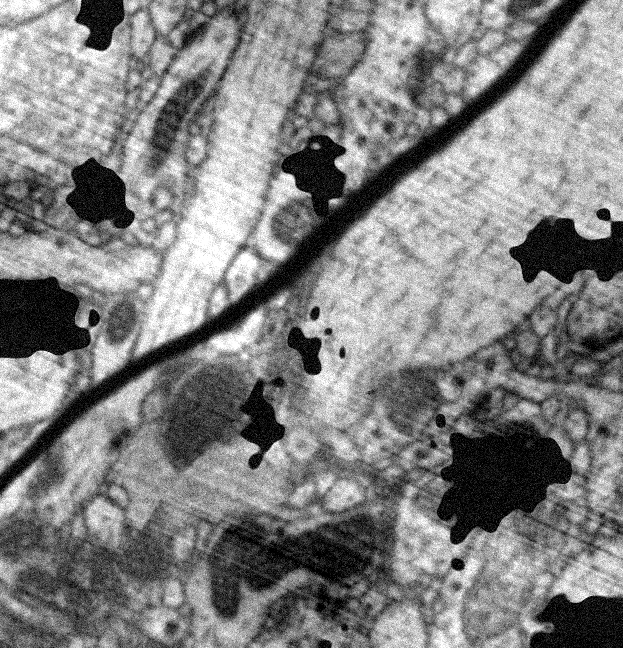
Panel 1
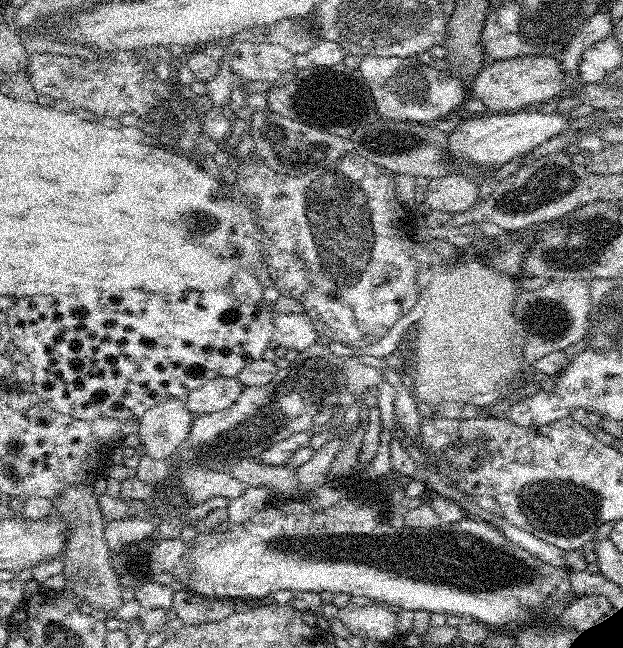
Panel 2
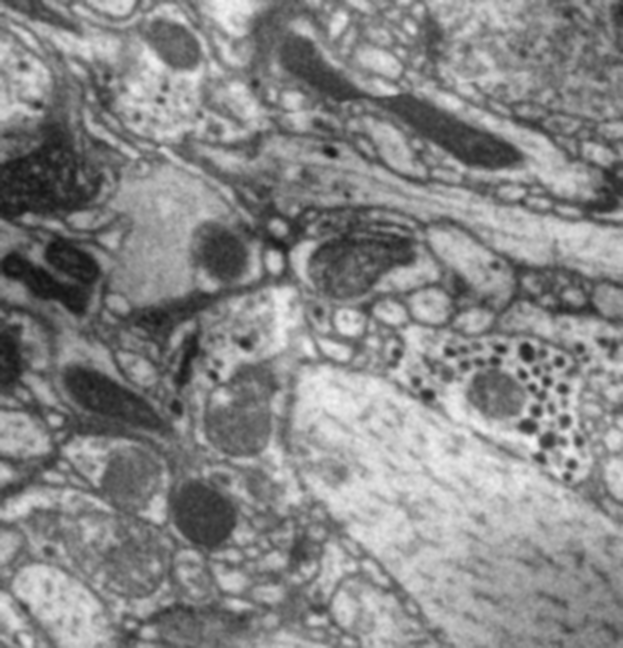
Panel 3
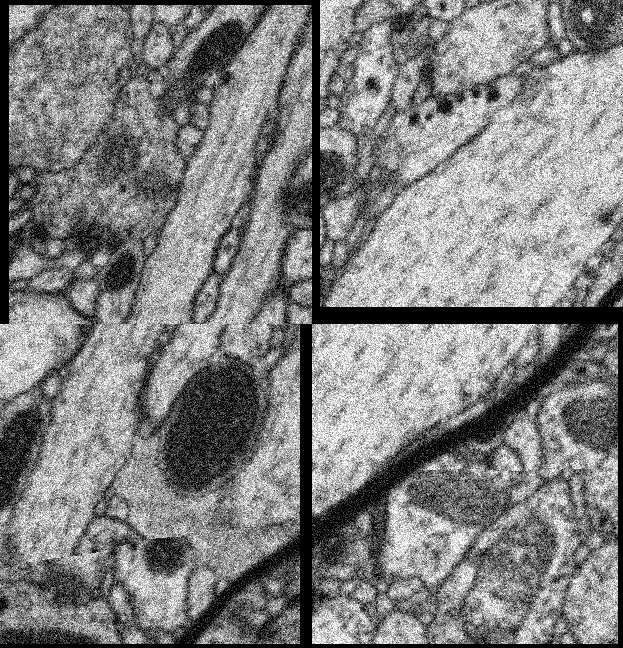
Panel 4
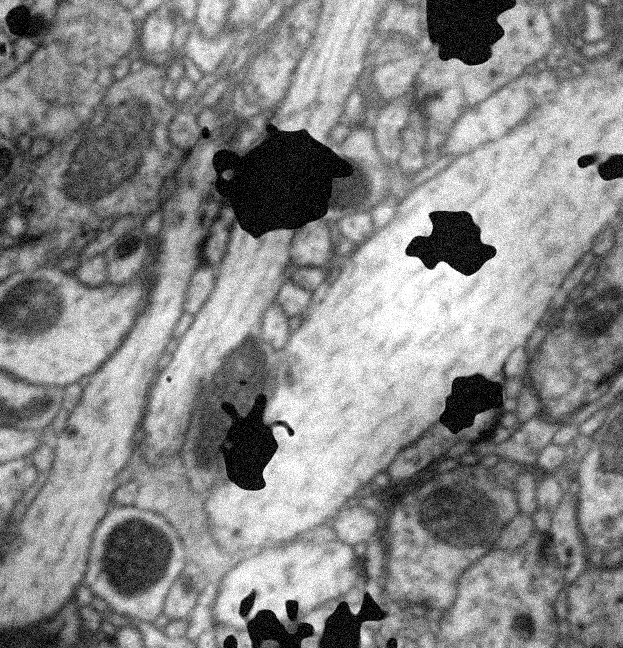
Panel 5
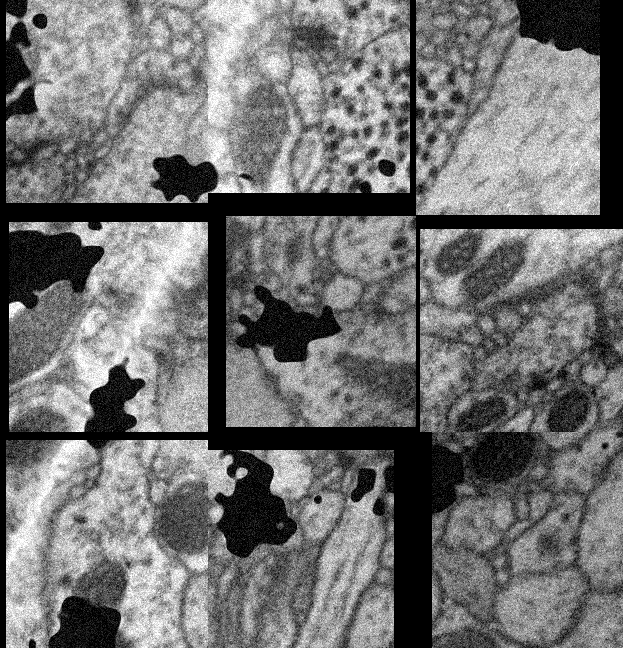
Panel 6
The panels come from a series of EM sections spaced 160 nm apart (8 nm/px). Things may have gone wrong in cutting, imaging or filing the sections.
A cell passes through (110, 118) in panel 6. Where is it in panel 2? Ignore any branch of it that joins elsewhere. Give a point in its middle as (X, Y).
(190, 608)

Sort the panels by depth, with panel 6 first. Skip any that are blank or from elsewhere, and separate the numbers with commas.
6, 2, 3, 1, 4, 5

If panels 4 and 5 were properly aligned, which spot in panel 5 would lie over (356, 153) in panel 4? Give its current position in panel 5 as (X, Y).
(361, 162)

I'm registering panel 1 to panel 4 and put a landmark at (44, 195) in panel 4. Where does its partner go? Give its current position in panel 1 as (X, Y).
(46, 206)

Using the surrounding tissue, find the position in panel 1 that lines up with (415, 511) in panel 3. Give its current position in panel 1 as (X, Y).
(512, 228)

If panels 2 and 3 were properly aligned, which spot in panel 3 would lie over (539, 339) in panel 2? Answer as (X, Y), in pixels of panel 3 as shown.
(132, 198)

